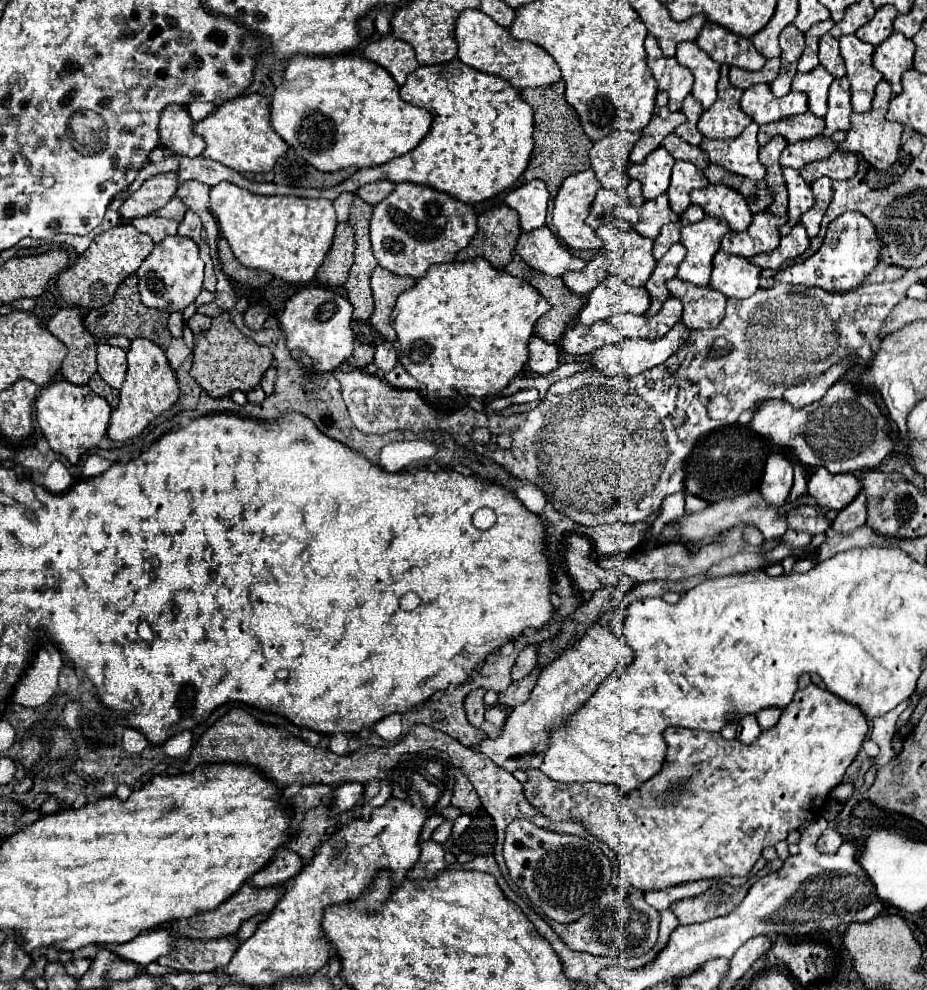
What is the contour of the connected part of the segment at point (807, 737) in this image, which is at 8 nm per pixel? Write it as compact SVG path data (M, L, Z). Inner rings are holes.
M810 684L796 692L794 700L782 710L778 724L770 730L762 730L752 744L744 744L738 738L726 740L722 734L704 730L668 728L664 734L668 752L662 770L644 782L644 788L632 794L622 796L614 786L592 782L554 782L540 770L528 772L524 794L534 808L542 810L542 814L552 820L582 820L594 836L614 848L622 876L642 892L700 878L746 876L760 858L762 848L784 840L790 830L800 828L804 820L820 812L828 794L842 782L846 768L854 762L866 732L866 718L856 706Z

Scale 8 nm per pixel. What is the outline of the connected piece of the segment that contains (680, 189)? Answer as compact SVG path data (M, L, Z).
M676 160L672 168L672 182L668 188L668 198L670 198L670 208L676 214L682 214L690 206L690 192L694 188L706 188L708 182L702 174L700 168L696 168L690 162Z

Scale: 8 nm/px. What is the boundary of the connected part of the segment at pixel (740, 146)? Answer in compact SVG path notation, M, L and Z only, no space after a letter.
M752 122L738 138L734 140L708 140L700 142L702 150L708 152L710 162L718 164L734 174L746 176L750 180L762 180L766 176L764 166L758 160L758 124Z

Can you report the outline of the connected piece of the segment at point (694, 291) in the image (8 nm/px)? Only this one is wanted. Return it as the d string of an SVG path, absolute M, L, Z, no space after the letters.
M672 278L666 282L670 294L678 298L684 306L682 324L692 330L716 328L724 318L726 296L708 286L694 286L680 278Z

